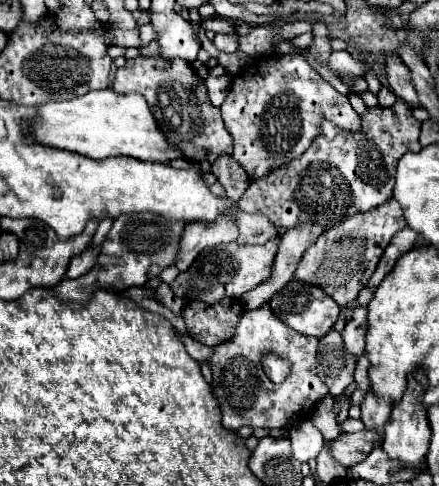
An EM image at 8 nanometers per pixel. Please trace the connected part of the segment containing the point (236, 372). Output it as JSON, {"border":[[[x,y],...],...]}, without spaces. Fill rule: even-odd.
{"border":[[[268,305],[246,311],[234,337],[214,347],[208,363],[212,369],[212,393],[222,411],[222,425],[230,431],[242,425],[264,429],[294,425],[308,419],[316,403],[328,393],[326,383],[318,377],[318,339],[294,333],[270,313]],[[264,355],[286,357],[292,363],[292,371],[282,383],[272,383],[266,377],[262,369]]]}

